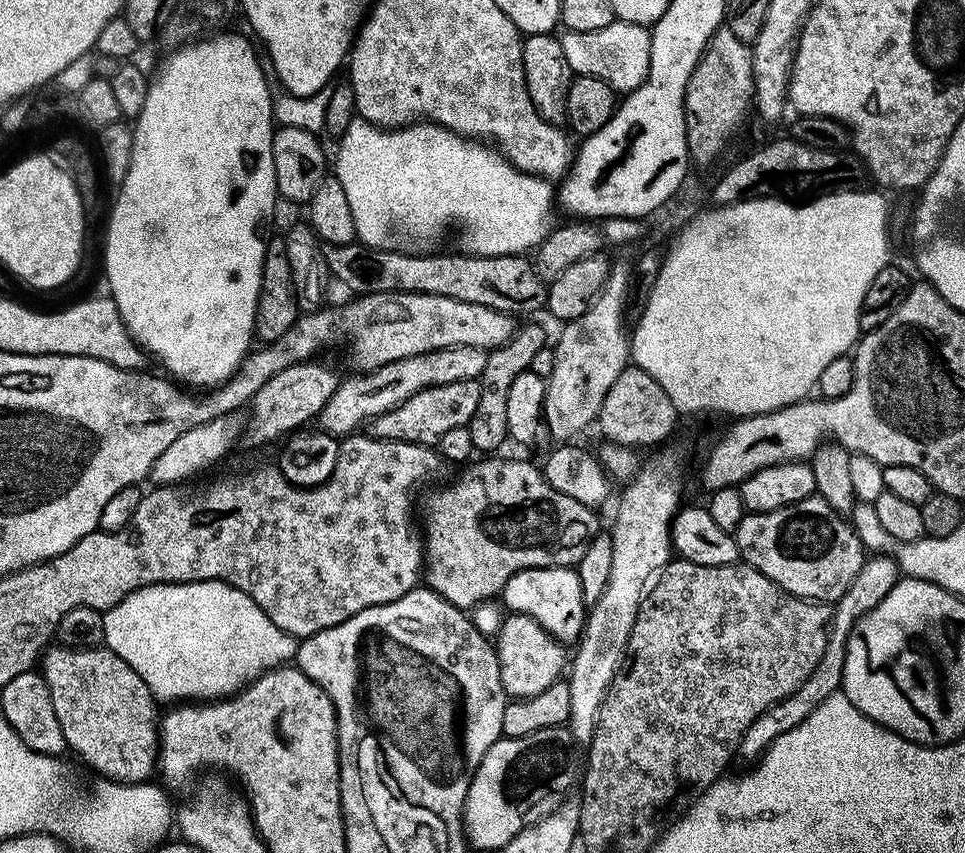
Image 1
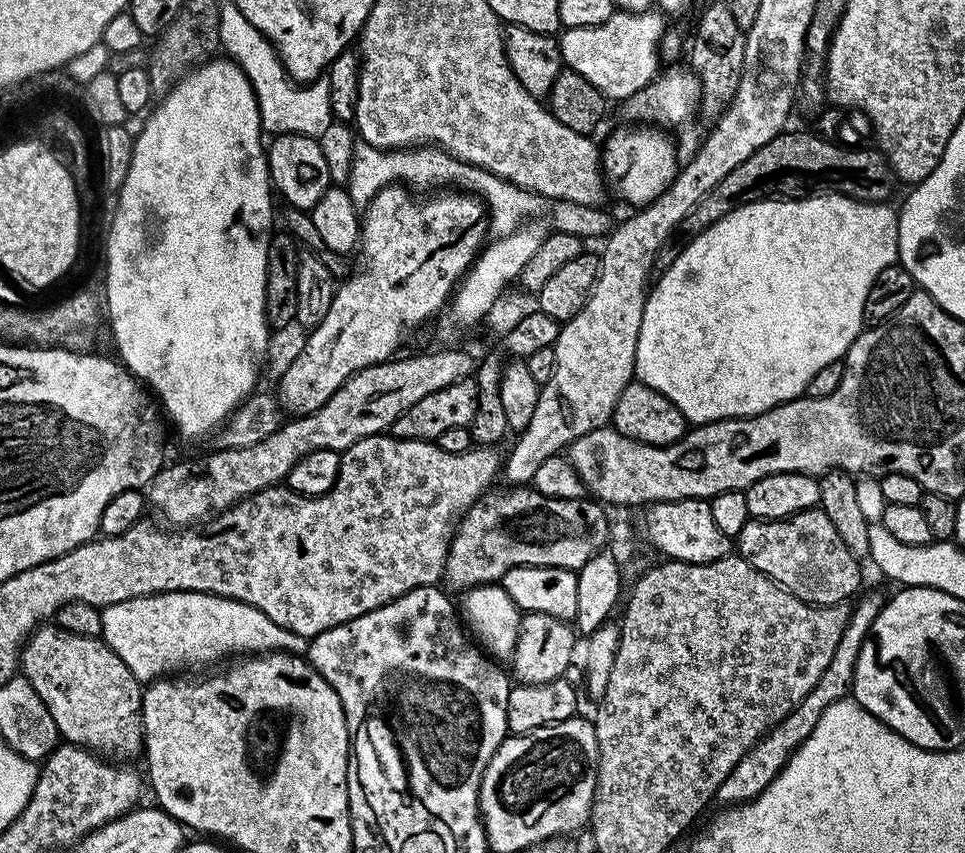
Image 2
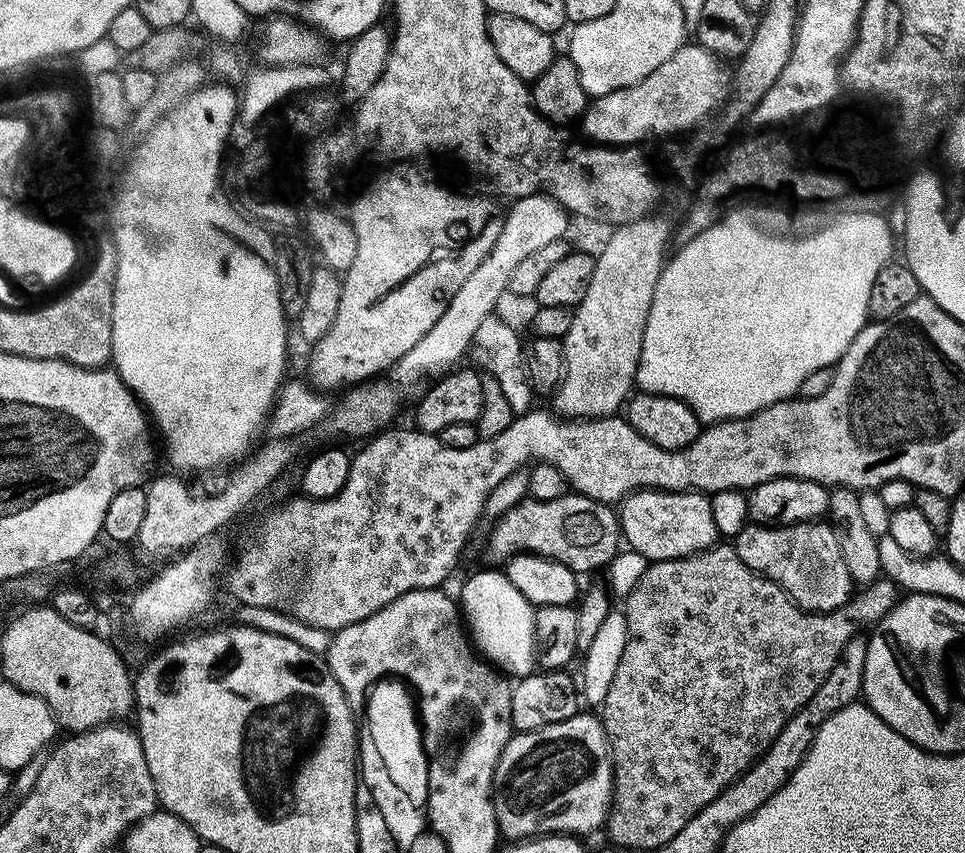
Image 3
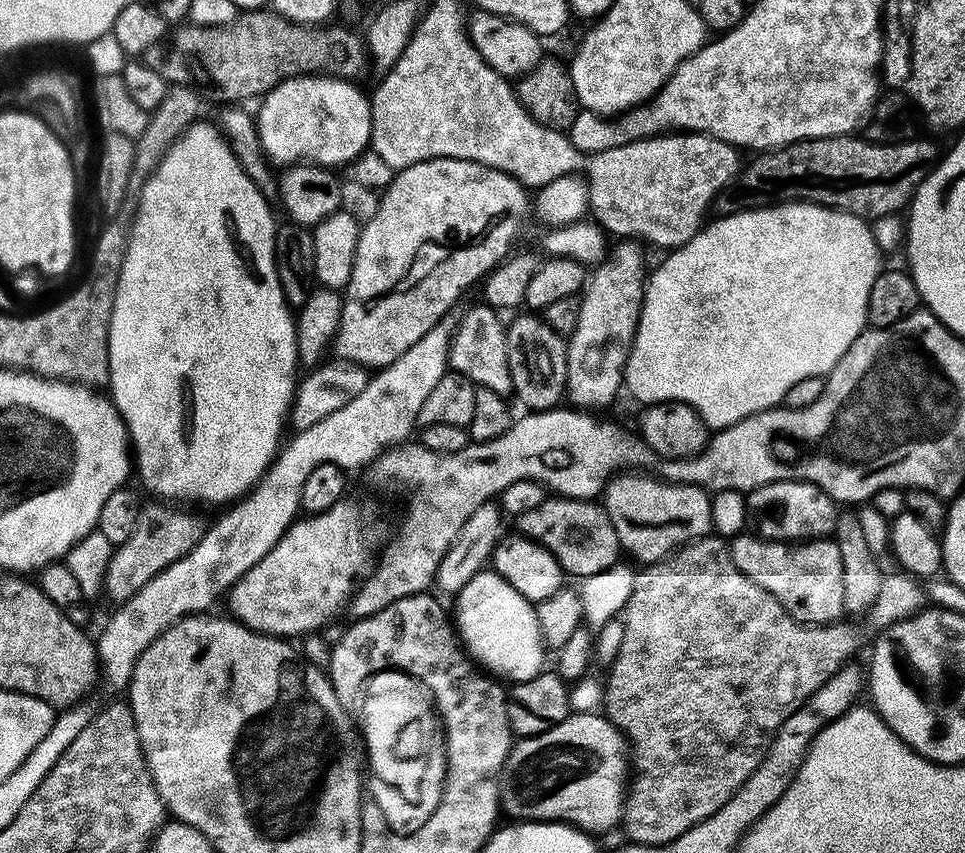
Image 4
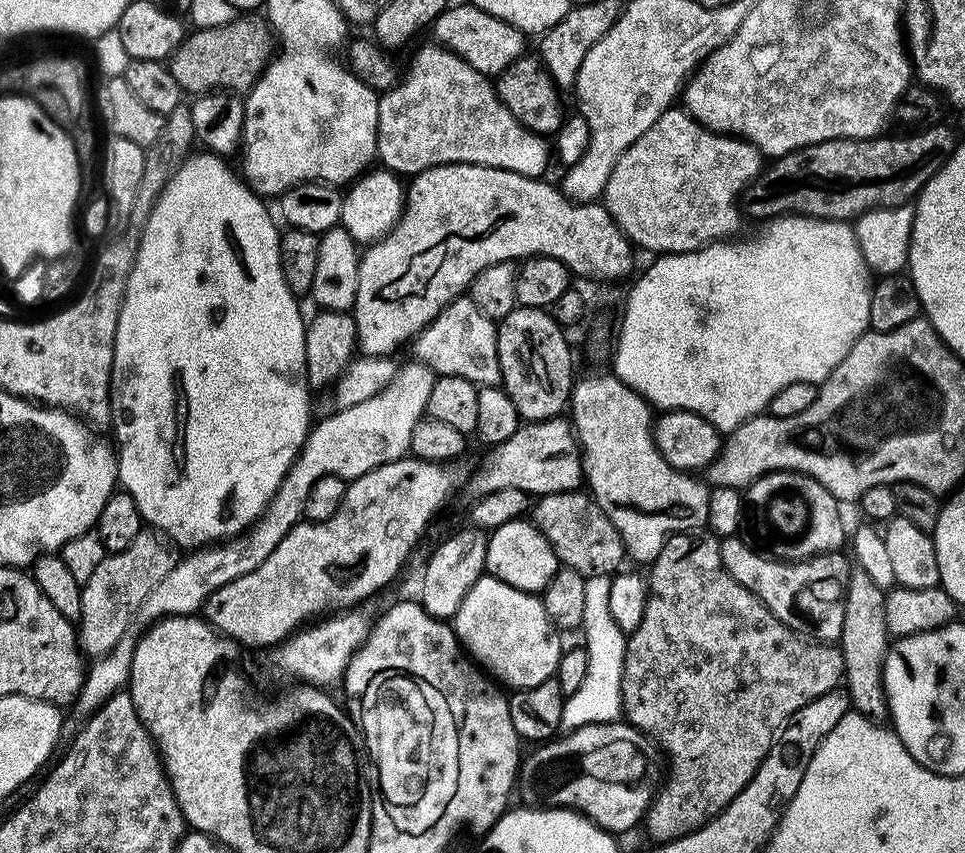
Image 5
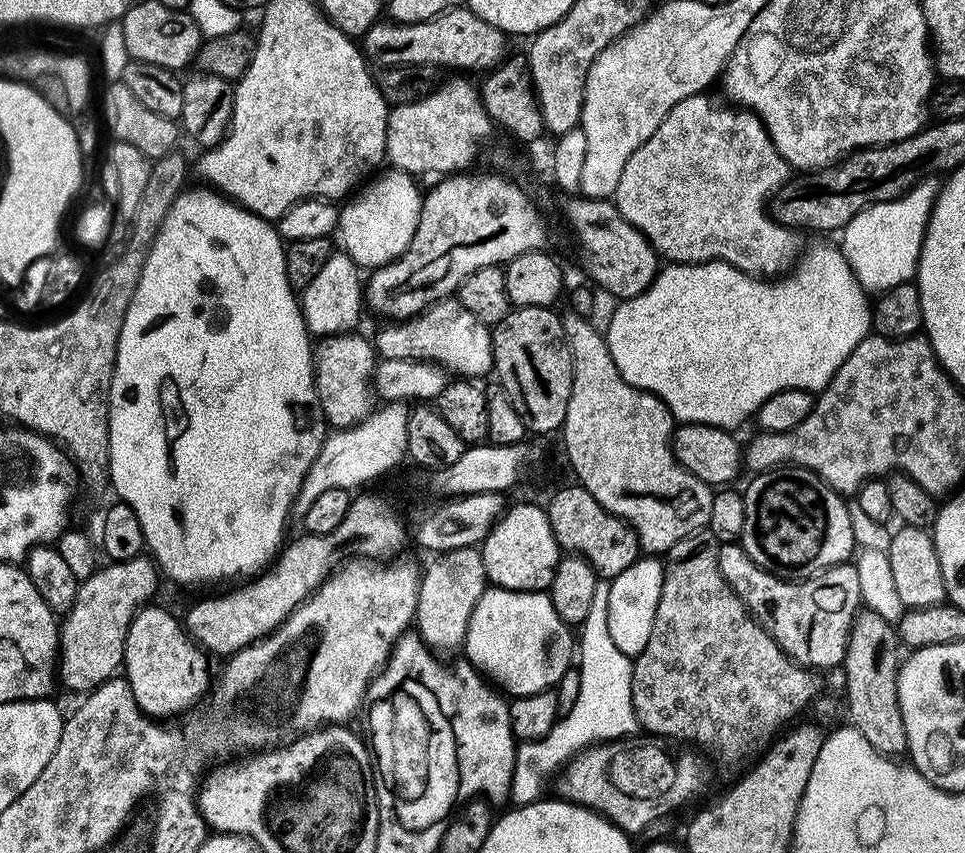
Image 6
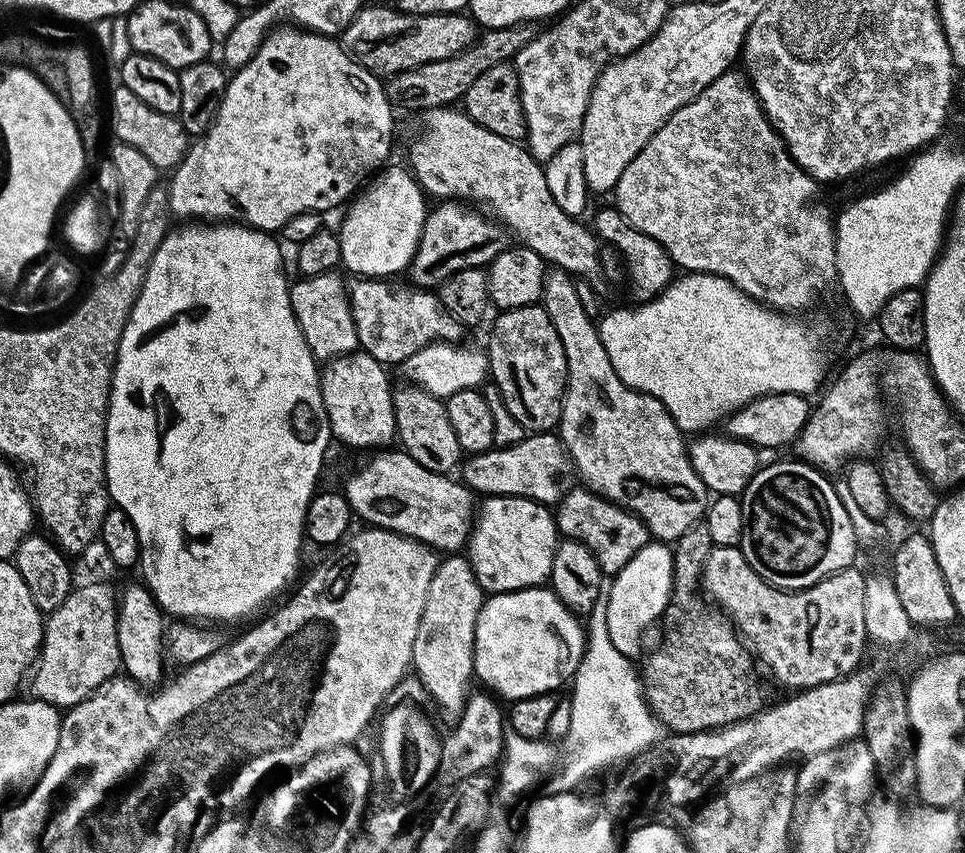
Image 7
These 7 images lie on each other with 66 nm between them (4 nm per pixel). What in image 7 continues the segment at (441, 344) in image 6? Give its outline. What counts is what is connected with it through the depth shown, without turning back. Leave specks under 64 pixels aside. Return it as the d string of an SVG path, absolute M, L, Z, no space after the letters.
M356 278L348 288L360 348L385 366L399 366L418 350L436 341L459 341L462 325L432 290L399 288L387 279Z

